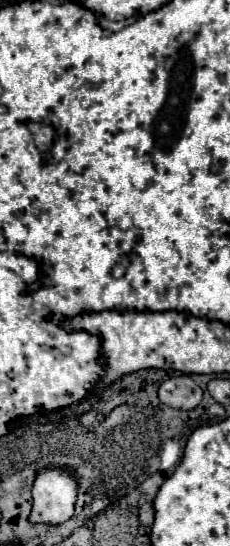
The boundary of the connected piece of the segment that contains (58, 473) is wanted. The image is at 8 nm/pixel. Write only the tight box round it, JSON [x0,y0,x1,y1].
[30,470,77,526]

